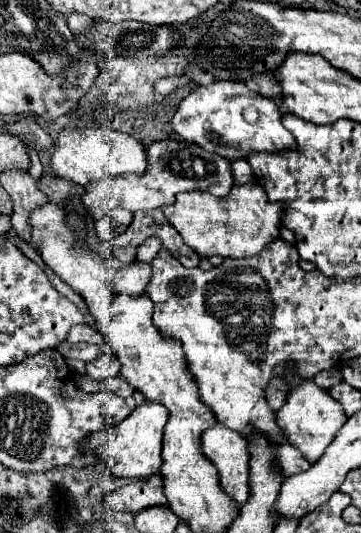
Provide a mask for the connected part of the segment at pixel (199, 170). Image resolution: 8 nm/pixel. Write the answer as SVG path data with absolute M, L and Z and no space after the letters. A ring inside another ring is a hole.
M158 141L148 147L148 169L144 175L122 175L90 183L82 195L82 205L94 219L100 219L114 207L134 213L172 205L180 191L206 191L216 197L226 197L232 185L232 165L220 155L202 151L202 147L188 141Z

